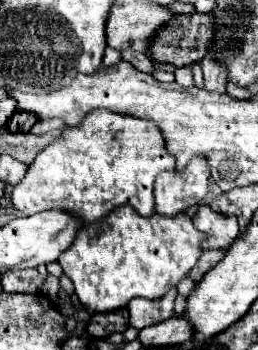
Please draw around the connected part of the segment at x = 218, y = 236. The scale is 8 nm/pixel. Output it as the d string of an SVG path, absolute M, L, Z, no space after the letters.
M200 205L194 215L194 225L200 231L206 231L206 241L202 243L202 249L216 249L224 247L228 249L232 241L240 235L238 221L234 215L222 215L212 211L208 205Z

